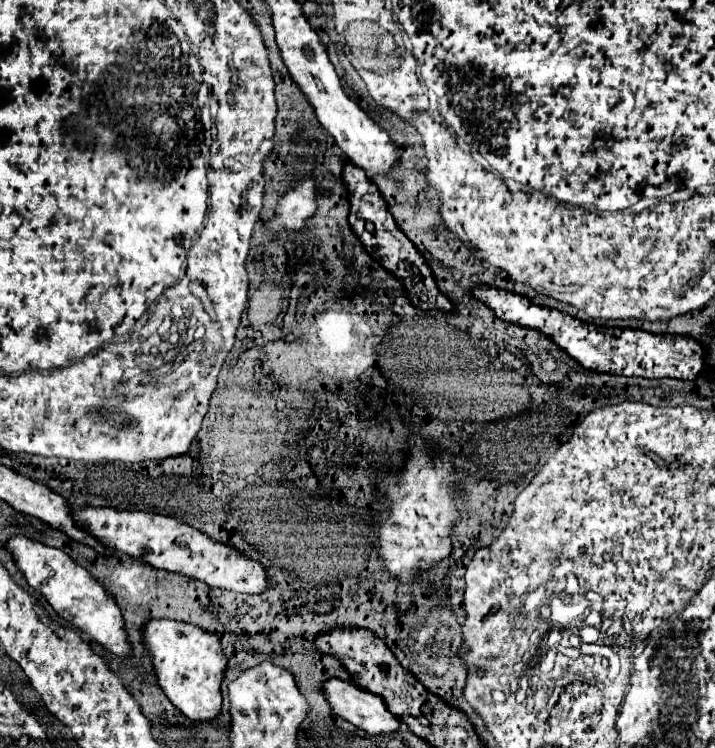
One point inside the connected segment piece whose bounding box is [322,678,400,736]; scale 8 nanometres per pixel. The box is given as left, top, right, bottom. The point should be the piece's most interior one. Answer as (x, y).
(366, 711)

